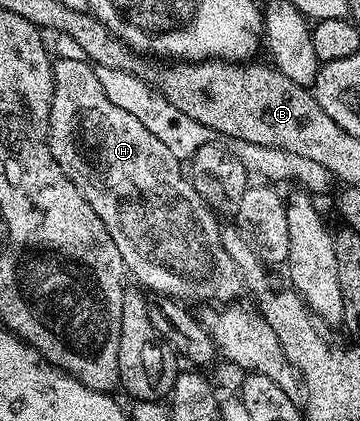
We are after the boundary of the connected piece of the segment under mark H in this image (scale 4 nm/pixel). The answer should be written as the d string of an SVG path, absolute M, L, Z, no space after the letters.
M54 58L52 65L49 148L55 161L59 161L59 169L67 173L71 185L83 193L87 205L91 205L99 221L107 225L107 233L111 233L111 241L115 241L119 248L128 274L132 278L134 275L138 279L134 280L150 292L153 290L153 293L184 297L186 300L201 299L211 294L221 279L222 297L226 301L232 300L232 295L239 290L239 280L221 247L222 224L217 224L218 216L187 178L183 163L134 114L111 103L90 62Z

